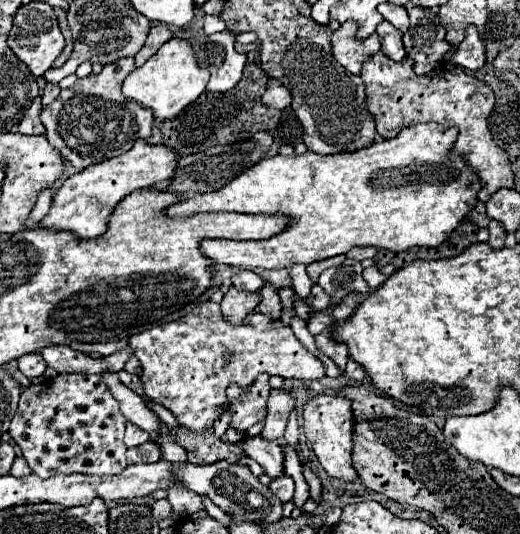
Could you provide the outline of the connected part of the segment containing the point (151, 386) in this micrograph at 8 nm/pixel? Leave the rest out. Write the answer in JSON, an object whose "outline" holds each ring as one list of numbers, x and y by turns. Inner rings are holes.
{"outline":[[207,301,179,321,171,321,167,325,155,325,149,331,133,335,129,339,129,345,135,349,135,357,141,361,141,367,143,367,141,381,145,385,145,395,161,403,165,409,169,409,175,415,179,425,191,431,199,431,199,429,207,429,207,425,213,425,213,421,229,407,225,389,233,381,245,389,253,383,253,379,259,373,279,375,283,379,291,379,291,377,321,379,325,377,323,361,319,361,317,355,307,351,307,347,295,337,291,325,283,325,279,319,267,317,261,313,249,315,247,321,249,323,243,323,243,325,231,325,223,321,219,303],[225,351,233,353,231,361,225,361]]}

